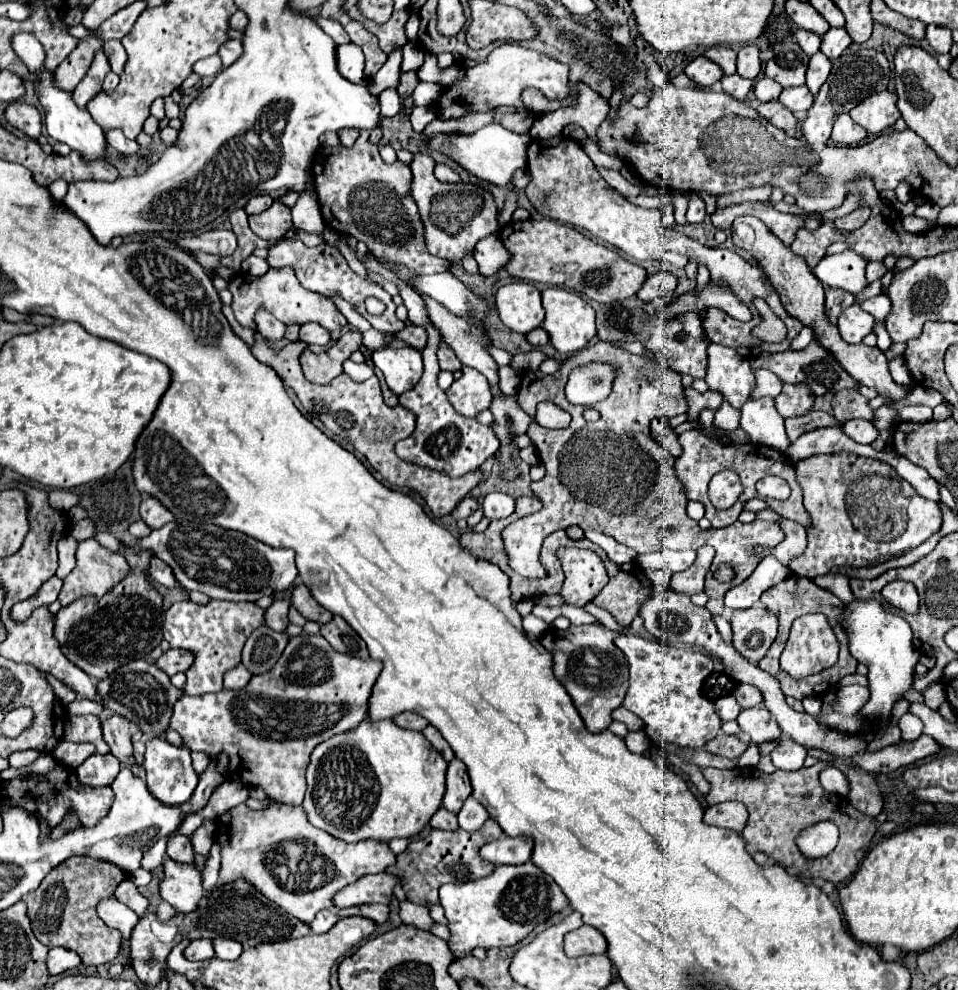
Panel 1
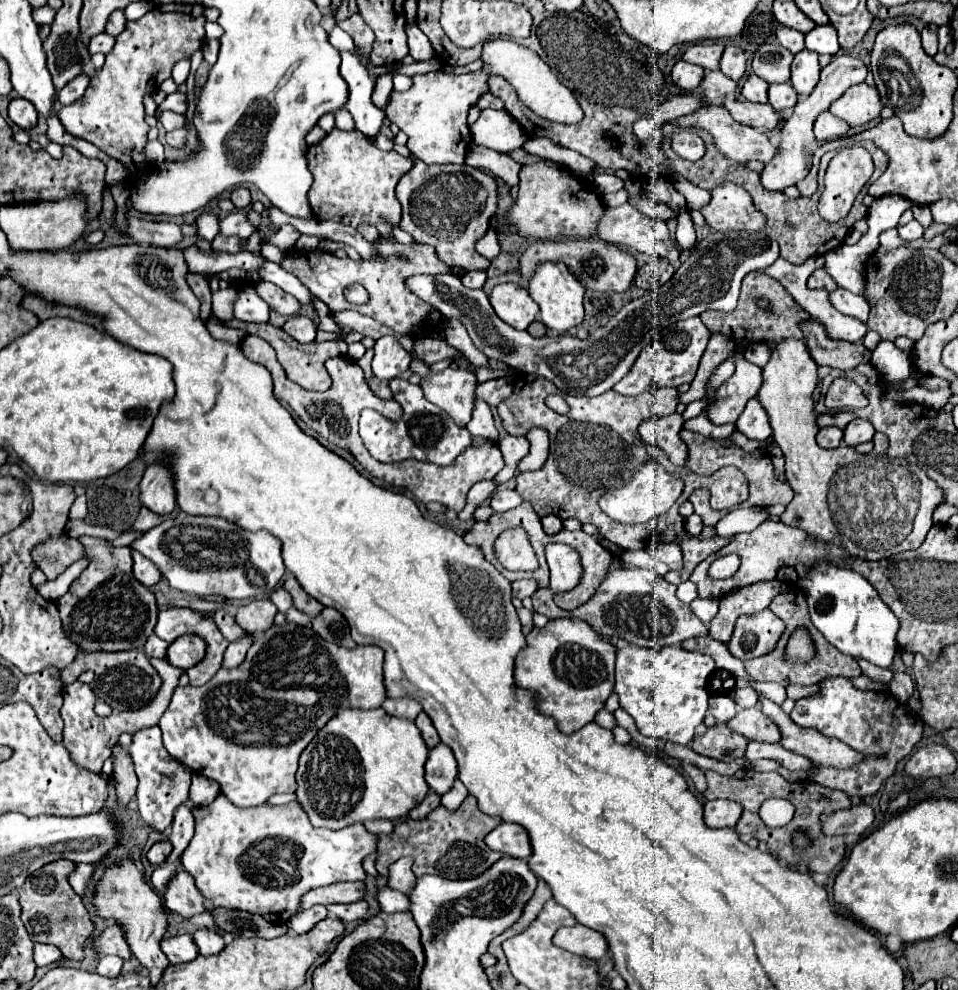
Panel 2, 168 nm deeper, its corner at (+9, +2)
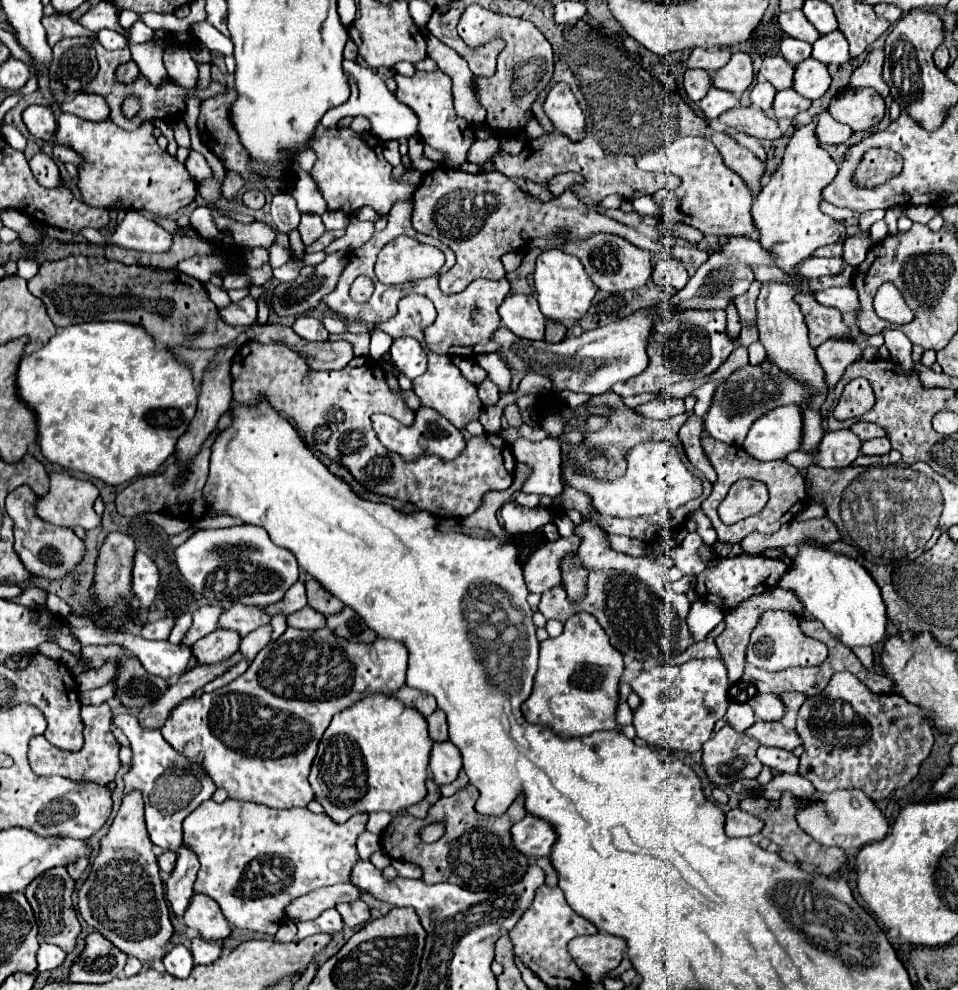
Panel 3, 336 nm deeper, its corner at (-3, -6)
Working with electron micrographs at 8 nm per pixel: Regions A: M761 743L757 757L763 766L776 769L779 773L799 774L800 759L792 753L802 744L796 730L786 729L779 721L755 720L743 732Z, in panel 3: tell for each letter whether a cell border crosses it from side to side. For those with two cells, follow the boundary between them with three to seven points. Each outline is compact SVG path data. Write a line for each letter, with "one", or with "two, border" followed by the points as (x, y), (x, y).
A: two, border (760, 744), (778, 746), (791, 751)

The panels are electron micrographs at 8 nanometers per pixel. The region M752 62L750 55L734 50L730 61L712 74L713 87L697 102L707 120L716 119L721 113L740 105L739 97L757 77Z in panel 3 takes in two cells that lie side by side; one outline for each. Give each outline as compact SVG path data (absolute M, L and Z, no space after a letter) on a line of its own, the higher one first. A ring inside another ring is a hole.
M734 50L730 61L712 74L713 87L731 91L733 95L741 97L757 77L752 62L750 55Z
M712 87L704 99L697 102L704 112L707 120L716 119L721 113L725 113L733 107L740 105L740 99L733 95L731 91L724 91L716 87Z

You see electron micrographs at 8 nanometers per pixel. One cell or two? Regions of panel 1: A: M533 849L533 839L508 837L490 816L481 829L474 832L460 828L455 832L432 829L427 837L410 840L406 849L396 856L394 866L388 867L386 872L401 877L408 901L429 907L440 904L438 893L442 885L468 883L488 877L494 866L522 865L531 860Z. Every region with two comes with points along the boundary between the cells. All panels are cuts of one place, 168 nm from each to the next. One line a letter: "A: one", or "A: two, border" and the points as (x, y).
A: two, border (504, 834), (487, 842), (478, 851), (485, 860), (494, 865)

